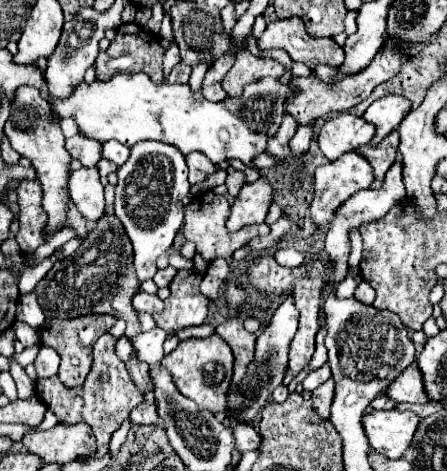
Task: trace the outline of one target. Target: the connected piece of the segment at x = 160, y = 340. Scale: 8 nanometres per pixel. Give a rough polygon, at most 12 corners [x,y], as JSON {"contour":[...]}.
{"contour":[[158,326],[132,336],[136,358],[160,364],[168,334]]}

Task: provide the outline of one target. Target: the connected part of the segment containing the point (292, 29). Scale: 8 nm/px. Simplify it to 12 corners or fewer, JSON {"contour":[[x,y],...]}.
{"contour":[[304,20],[270,22],[260,50],[286,50],[310,70],[340,66],[344,50],[332,38],[312,38]]}

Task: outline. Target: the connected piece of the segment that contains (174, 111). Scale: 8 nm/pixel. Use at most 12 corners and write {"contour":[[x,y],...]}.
{"contour":[[146,74],[52,100],[80,134],[156,140],[212,164],[266,150],[296,86],[208,102]]}

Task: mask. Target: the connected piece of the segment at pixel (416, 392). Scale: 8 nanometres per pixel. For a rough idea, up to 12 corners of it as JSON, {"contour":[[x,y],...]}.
{"contour":[[412,362],[392,384],[386,396],[410,404],[428,402],[422,374]]}

